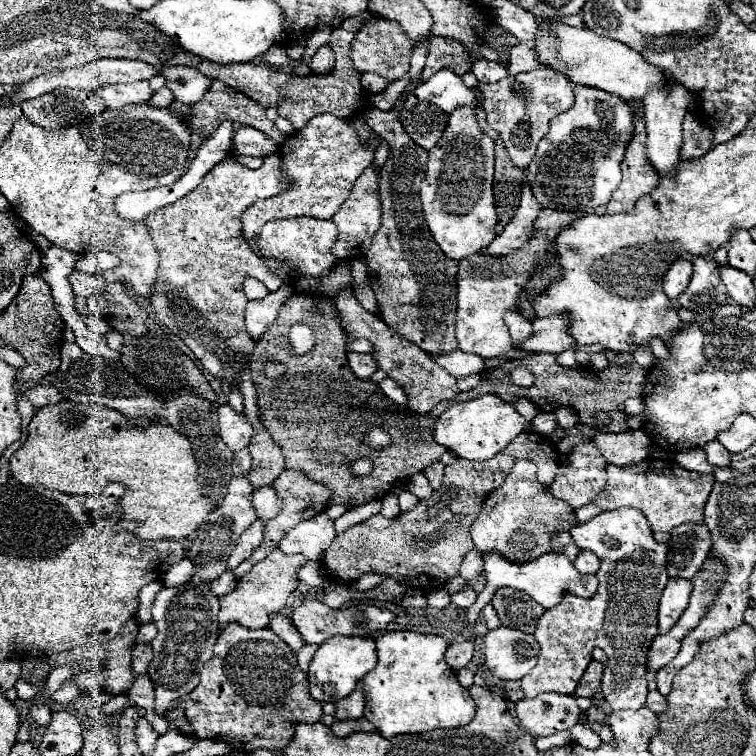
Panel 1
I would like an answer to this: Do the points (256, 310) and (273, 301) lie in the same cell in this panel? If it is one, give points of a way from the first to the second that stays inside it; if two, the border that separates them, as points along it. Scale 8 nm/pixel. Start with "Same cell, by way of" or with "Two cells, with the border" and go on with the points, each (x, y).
Same cell, by way of (265, 307)

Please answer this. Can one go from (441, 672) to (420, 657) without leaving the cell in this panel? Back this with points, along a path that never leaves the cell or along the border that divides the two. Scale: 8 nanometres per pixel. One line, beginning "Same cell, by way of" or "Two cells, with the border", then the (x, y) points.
Same cell, by way of (429, 670)

